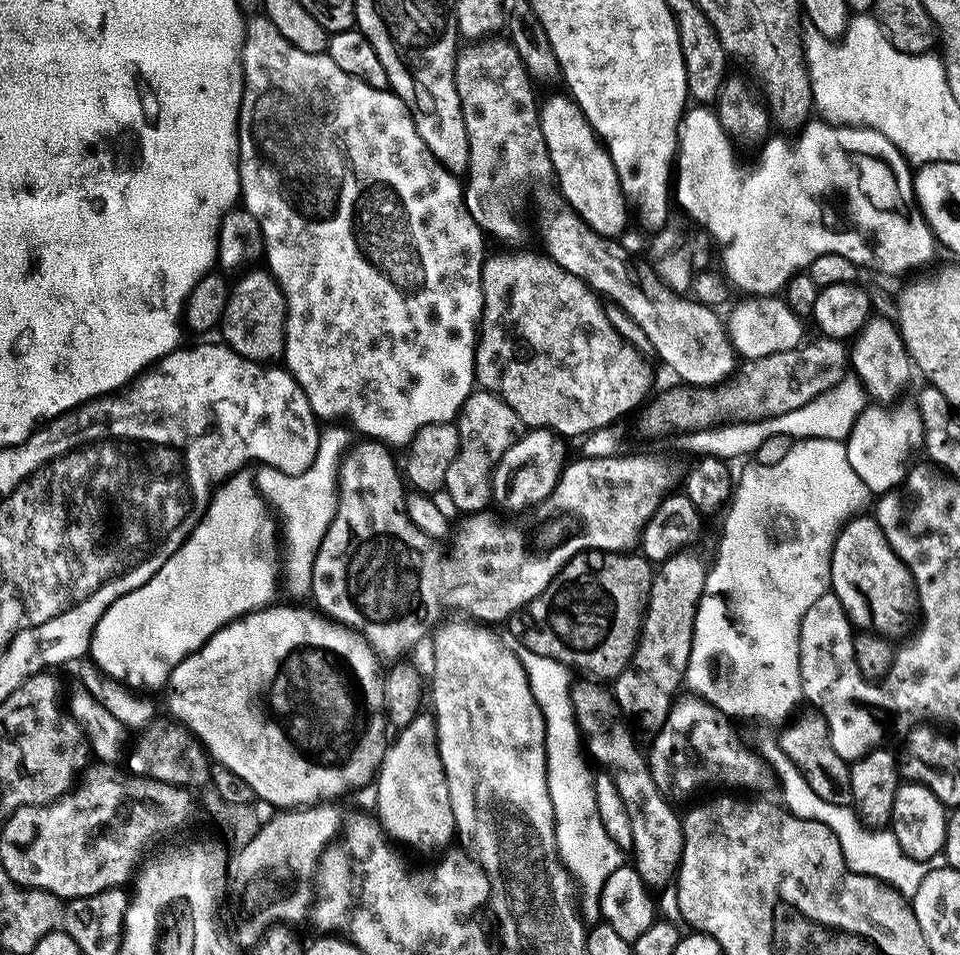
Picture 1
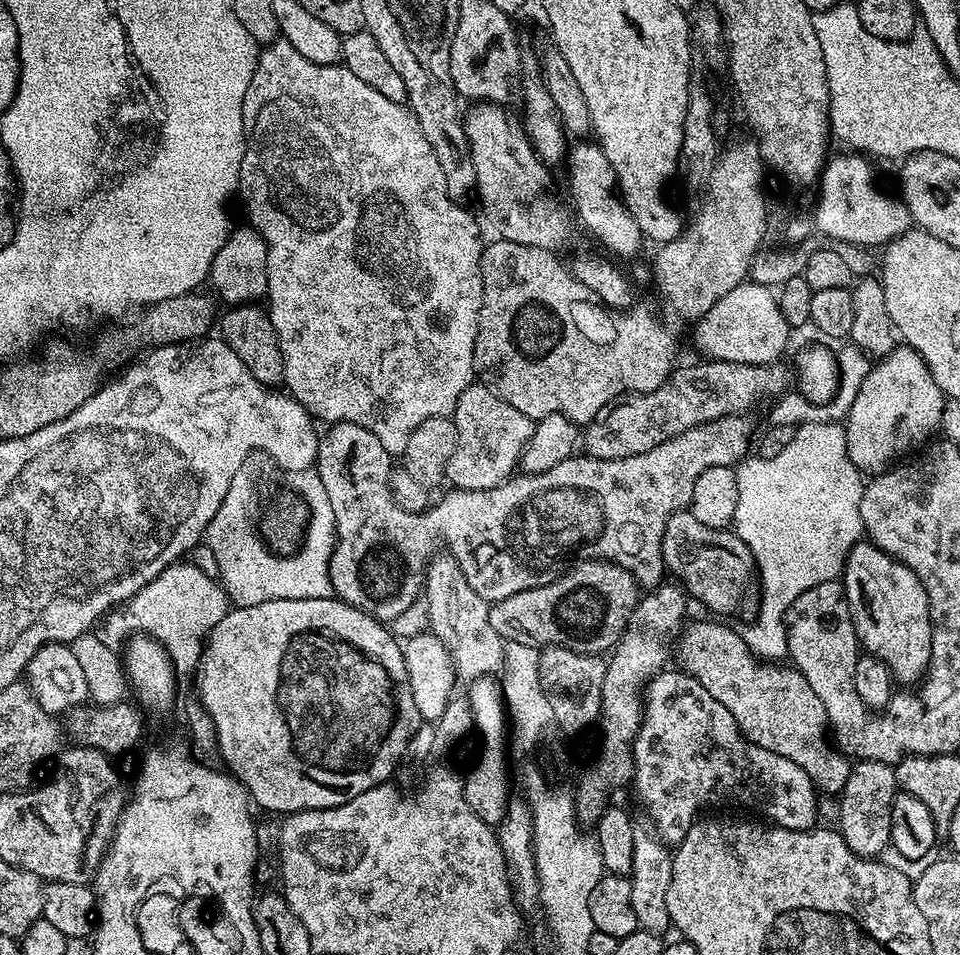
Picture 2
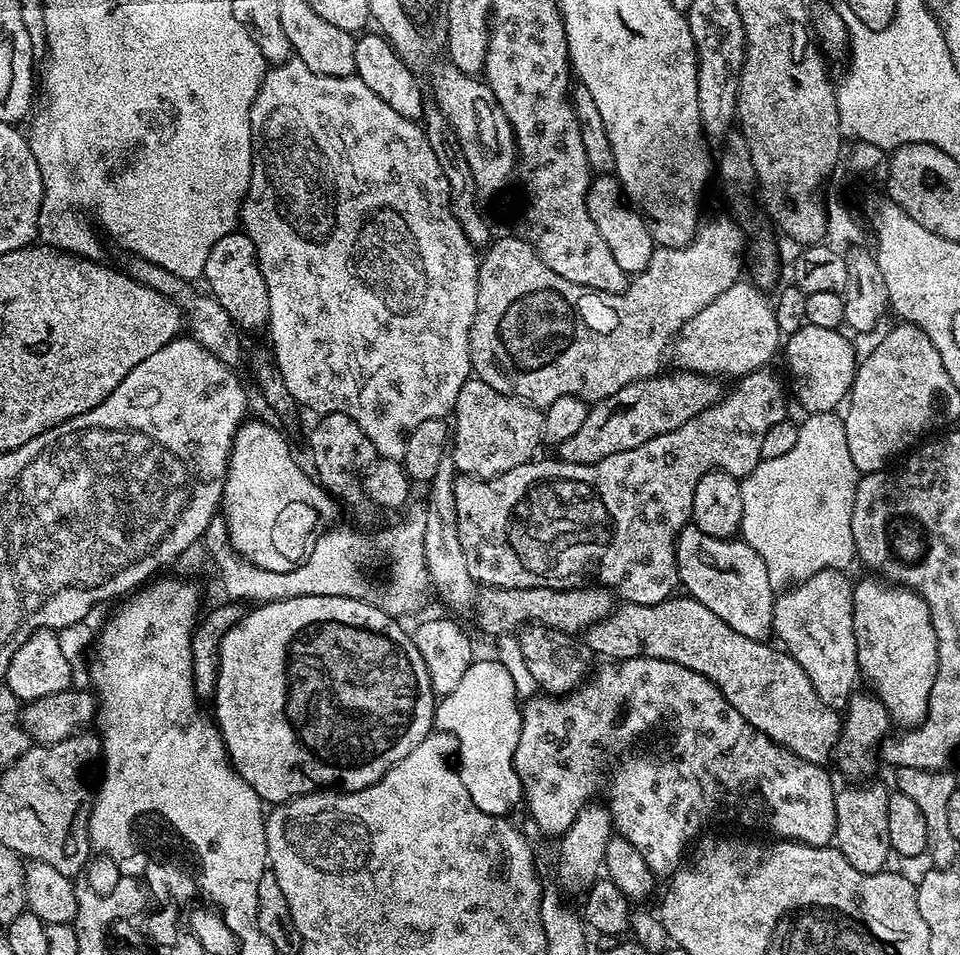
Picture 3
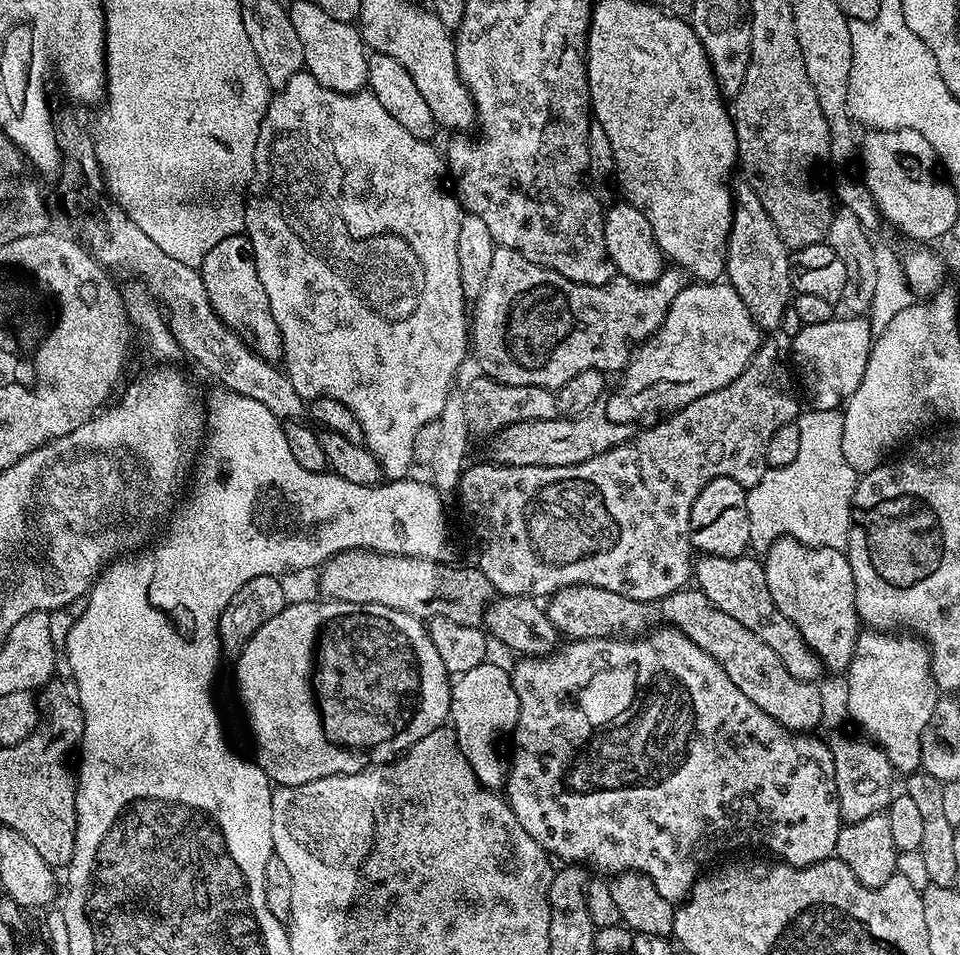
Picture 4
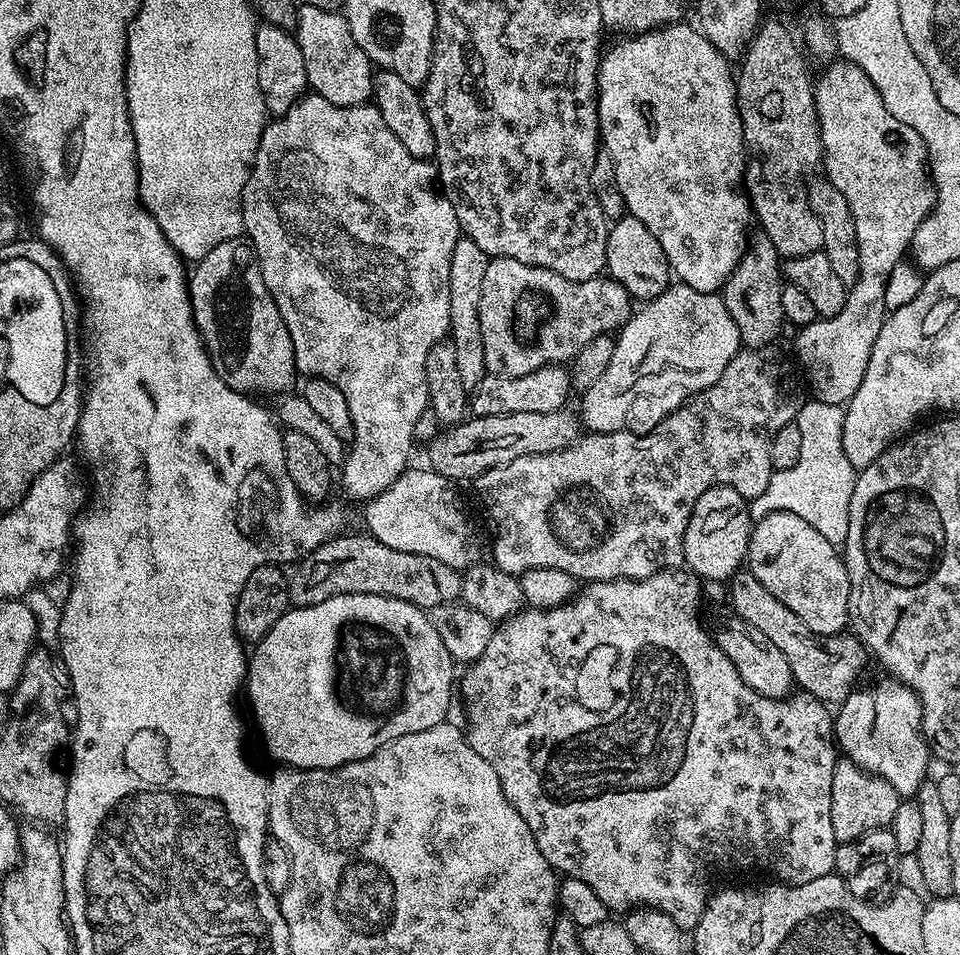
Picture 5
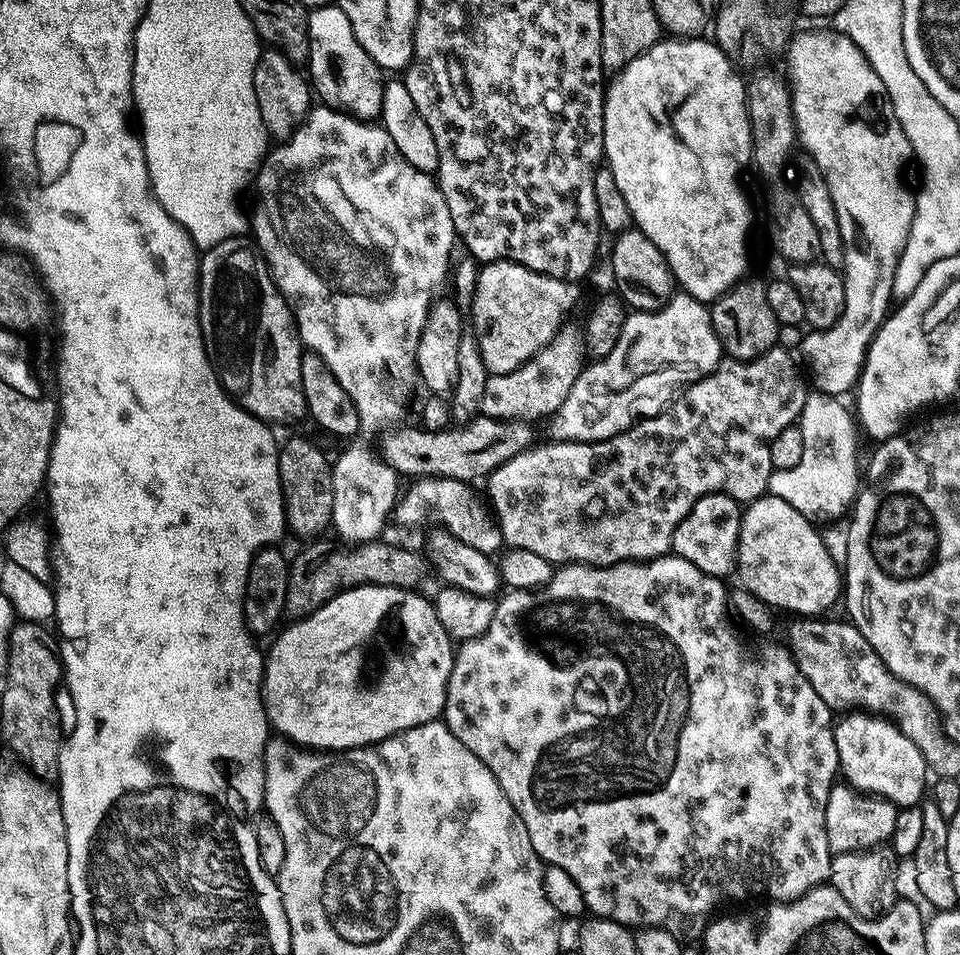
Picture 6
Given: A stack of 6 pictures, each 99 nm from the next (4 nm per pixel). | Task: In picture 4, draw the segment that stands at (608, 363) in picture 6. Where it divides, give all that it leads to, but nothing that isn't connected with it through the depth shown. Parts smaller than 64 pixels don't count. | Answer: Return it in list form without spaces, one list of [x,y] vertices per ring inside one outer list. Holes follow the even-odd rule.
[[[689,283],[680,291],[678,298],[670,302],[668,313],[665,314],[659,328],[631,353],[628,363],[619,373],[620,385],[613,390],[612,397],[610,392],[603,401],[602,410],[615,424],[635,425],[636,420],[644,420],[647,416],[659,417],[661,414],[671,414],[678,408],[685,408],[690,402],[714,390],[722,390],[722,386],[732,382],[752,361],[752,355],[760,349],[762,343],[760,336],[762,336],[761,329],[756,327],[742,298],[738,298],[731,284]]]

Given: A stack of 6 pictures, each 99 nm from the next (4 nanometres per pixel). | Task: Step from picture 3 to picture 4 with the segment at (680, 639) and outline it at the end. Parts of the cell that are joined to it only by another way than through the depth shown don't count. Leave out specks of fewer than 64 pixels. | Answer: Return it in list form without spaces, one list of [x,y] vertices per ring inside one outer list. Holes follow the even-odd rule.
[[[572,584],[551,593],[547,601],[548,618],[557,633],[568,635],[568,638],[584,640],[591,636],[612,636],[613,634],[636,634],[643,626],[644,620],[636,616],[641,605],[635,600],[614,594],[610,590],[595,588],[589,584]],[[685,586],[680,591],[670,594],[659,601],[661,616],[671,627],[678,629],[682,634],[686,634],[686,638],[690,638],[690,642],[694,642],[702,650],[706,650],[706,654],[710,654],[710,658],[714,658],[721,666],[722,670],[726,670],[726,674],[734,686],[738,686],[738,690],[742,690],[742,694],[746,694],[746,698],[750,698],[750,702],[754,702],[754,706],[758,706],[766,714],[770,714],[770,718],[774,718],[784,728],[791,730],[796,734],[804,734],[812,728],[824,716],[824,704],[820,701],[820,692],[811,683],[795,680],[790,674],[790,670],[786,670],[786,666],[782,666],[782,658],[778,658],[778,654],[774,654],[774,650],[770,650],[770,646],[766,646],[766,642],[762,642],[762,638],[758,638],[750,630],[746,630],[746,626],[742,626],[742,622],[737,622],[735,618],[730,618],[730,614],[726,614],[722,610],[718,610],[714,606],[714,602],[710,602],[710,598],[706,598],[706,594],[701,592],[699,587]]]

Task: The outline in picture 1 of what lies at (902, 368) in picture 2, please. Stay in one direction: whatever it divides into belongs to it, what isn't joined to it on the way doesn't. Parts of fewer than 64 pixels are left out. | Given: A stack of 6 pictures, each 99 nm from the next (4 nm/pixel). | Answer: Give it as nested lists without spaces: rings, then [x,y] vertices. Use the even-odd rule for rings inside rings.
[[[908,404],[894,406],[865,407],[857,417],[850,430],[846,443],[850,466],[854,466],[854,474],[862,478],[869,493],[883,494],[891,491],[906,474],[908,455],[912,448],[920,448],[924,443],[924,423],[920,417],[919,407]]]

